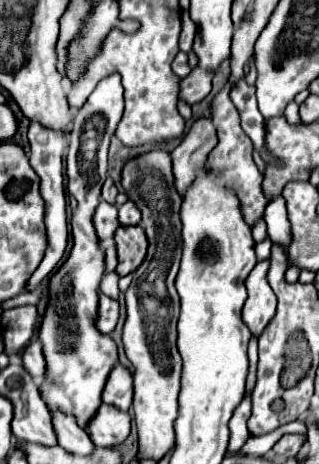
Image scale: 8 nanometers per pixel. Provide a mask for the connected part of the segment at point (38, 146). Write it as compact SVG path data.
M31 123L31 127L29 127L29 145L31 145L29 161L31 161L31 167L37 171L37 175L41 177L41 195L43 195L45 207L47 207L45 227L47 227L49 247L45 251L45 257L43 257L41 265L31 275L27 291L31 291L35 285L39 285L57 267L57 263L65 255L65 247L67 247L67 239L69 239L69 227L67 227L67 193L65 193L65 183L63 183L63 153L65 153L65 149L69 145L67 137L69 137L67 131L51 131L51 129L43 127L41 123Z

